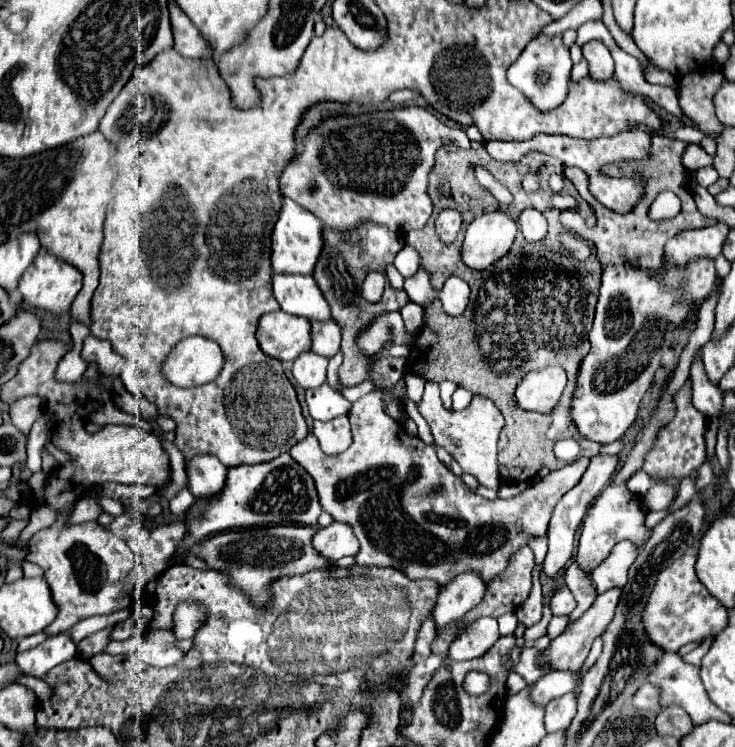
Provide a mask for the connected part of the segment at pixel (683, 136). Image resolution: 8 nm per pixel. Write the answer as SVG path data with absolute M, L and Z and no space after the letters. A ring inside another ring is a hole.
M683 124L679 130L675 130L675 134L673 134L675 138L679 138L679 140L683 140L683 142L701 142L701 132L697 130L697 128L691 128L691 126L687 126L687 124Z

